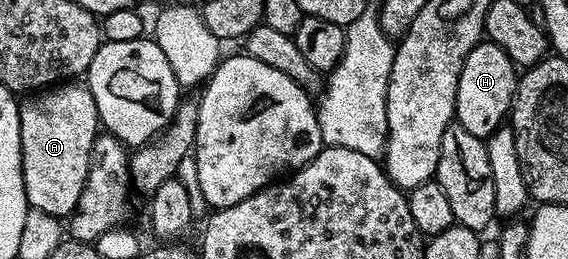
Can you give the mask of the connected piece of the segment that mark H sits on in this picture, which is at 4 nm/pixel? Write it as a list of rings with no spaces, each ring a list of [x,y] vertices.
[[[480,40],[465,56],[465,64],[461,68],[461,80],[457,80],[457,100],[455,101],[454,121],[465,128],[473,136],[486,140],[497,129],[504,125],[505,119],[510,115],[511,102],[515,98],[515,83],[517,81],[517,67],[504,50],[490,40]]]

